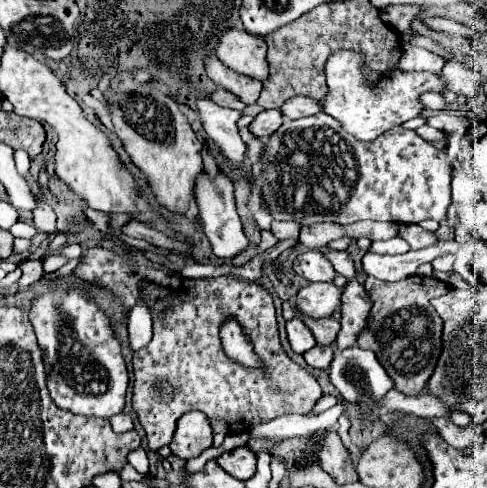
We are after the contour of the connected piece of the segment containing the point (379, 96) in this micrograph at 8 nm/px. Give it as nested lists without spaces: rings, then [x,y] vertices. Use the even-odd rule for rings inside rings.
[[[338,50],[328,58],[326,76],[328,76],[328,96],[322,102],[322,110],[336,118],[342,128],[362,142],[372,142],[386,130],[404,124],[410,118],[416,118],[424,108],[420,102],[420,94],[428,90],[442,92],[442,80],[432,72],[388,72],[390,76],[382,76],[376,88],[364,86],[362,58],[356,52]]]

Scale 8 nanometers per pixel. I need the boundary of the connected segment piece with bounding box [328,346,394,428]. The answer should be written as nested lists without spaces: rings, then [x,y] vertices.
[[[358,346],[346,348],[342,352],[338,352],[330,364],[330,384],[338,390],[338,394],[350,402],[350,404],[358,404],[358,410],[362,412],[362,424],[366,428],[372,426],[372,408],[380,404],[380,400],[384,398],[384,394],[388,390],[394,388],[392,378],[386,374],[386,370],[382,368],[382,364],[376,360],[372,350],[362,350]]]

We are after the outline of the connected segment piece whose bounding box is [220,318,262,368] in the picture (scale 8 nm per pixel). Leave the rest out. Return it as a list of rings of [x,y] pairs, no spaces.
[[[226,318],[220,328],[222,348],[232,362],[244,366],[244,368],[260,368],[262,360],[254,352],[254,346],[250,344],[250,338],[246,336],[244,328],[238,324],[236,318]]]

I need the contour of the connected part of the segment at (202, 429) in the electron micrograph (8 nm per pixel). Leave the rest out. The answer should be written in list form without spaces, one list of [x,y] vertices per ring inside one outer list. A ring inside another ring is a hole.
[[[200,412],[182,414],[182,418],[178,418],[176,432],[170,442],[172,454],[182,460],[190,460],[200,456],[210,446],[212,446],[212,428],[208,426],[208,418]]]

